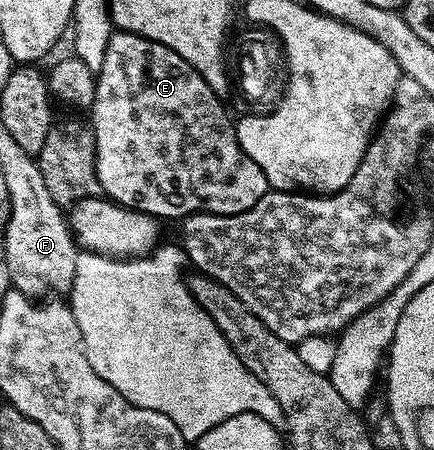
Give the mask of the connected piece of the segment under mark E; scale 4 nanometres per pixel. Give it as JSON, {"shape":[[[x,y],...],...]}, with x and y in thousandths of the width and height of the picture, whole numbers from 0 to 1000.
{"shape":[[[263,69],[247,93],[233,158],[219,169],[210,233],[210,251],[214,249],[210,278],[221,320],[219,400],[226,411],[233,407],[235,422],[230,420],[230,424],[263,453],[281,453],[288,462],[311,462],[320,471],[336,471],[343,480],[364,482],[373,491],[408,487],[415,491],[429,480],[442,480],[459,471],[484,471],[498,480],[539,480],[553,471],[578,467],[578,458],[588,458],[588,449],[597,449],[597,440],[606,440],[613,427],[622,424],[622,413],[606,378],[597,378],[597,369],[588,369],[588,360],[578,360],[578,351],[569,351],[569,342],[551,324],[539,269],[535,264],[528,269],[528,258],[518,251],[518,240],[509,229],[514,229],[512,216],[493,209],[486,191],[477,191],[472,176],[419,124],[403,120],[403,111],[355,89],[316,80],[306,71]]]}

